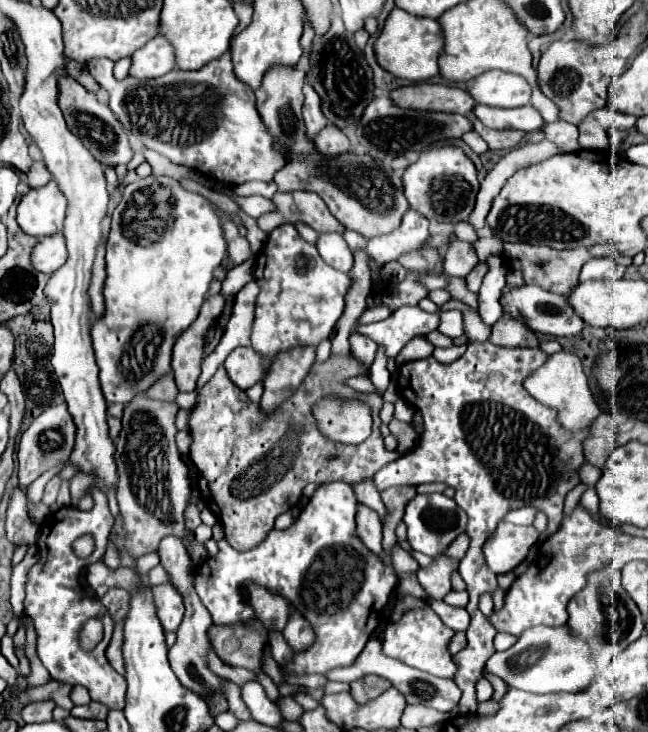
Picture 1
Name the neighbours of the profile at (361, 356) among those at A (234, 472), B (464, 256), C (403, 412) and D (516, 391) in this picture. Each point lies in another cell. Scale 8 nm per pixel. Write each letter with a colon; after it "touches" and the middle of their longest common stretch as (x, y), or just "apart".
A: touches (357, 362)
B: apart
C: apart
D: apart

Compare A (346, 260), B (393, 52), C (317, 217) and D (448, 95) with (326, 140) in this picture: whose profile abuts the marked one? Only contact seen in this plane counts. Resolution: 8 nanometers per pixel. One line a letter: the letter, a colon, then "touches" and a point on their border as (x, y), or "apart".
A: apart
B: apart
C: apart
D: apart

